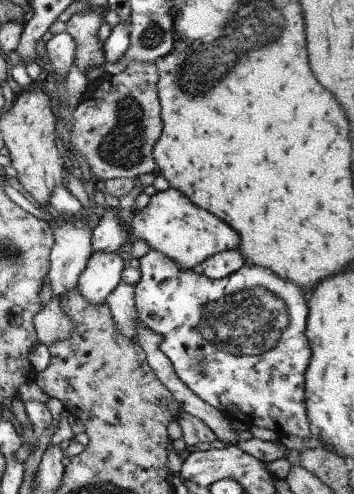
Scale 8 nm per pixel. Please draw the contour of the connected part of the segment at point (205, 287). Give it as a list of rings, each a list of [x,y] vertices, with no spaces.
[[[149,249],[149,251],[138,258],[141,277],[134,285],[134,295],[136,312],[142,325],[145,325],[150,331],[163,336],[160,342],[160,349],[167,355],[174,366],[177,376],[198,396],[201,400],[208,402],[217,410],[220,410],[227,417],[235,420],[235,422],[243,424],[246,428],[251,426],[260,426],[277,432],[281,437],[293,434],[293,436],[301,436],[301,438],[309,438],[313,427],[308,419],[306,407],[306,388],[305,373],[309,366],[312,348],[305,334],[307,326],[307,302],[305,302],[305,290],[301,286],[295,286],[295,282],[287,282],[283,278],[279,278],[271,269],[260,267],[257,265],[243,265],[237,272],[229,274],[229,276],[212,279],[199,272],[198,269],[181,268],[177,262],[171,260],[166,254],[159,251]]]

